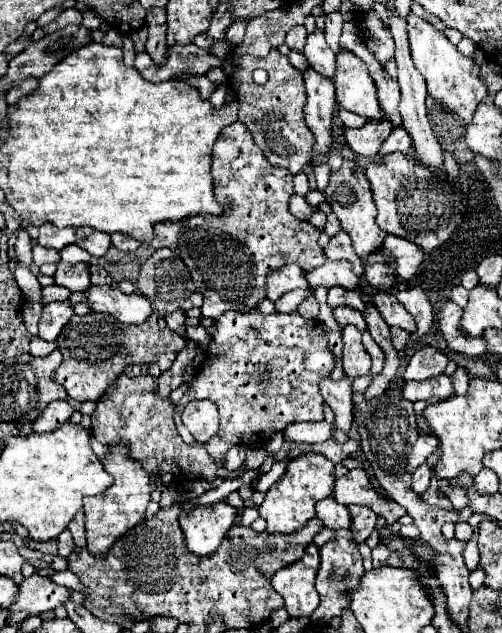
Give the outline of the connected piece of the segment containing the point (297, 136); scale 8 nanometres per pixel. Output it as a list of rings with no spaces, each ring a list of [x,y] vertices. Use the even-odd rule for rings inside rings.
[[[271,49],[267,57],[241,55],[225,57],[225,65],[221,67],[227,75],[229,87],[239,101],[239,121],[249,129],[257,147],[265,153],[265,157],[279,167],[287,167],[289,173],[297,175],[313,157],[313,133],[305,125],[305,85],[301,71],[297,71],[287,55],[281,55],[279,49]],[[255,69],[265,69],[269,79],[265,85],[257,85],[253,81]]]

